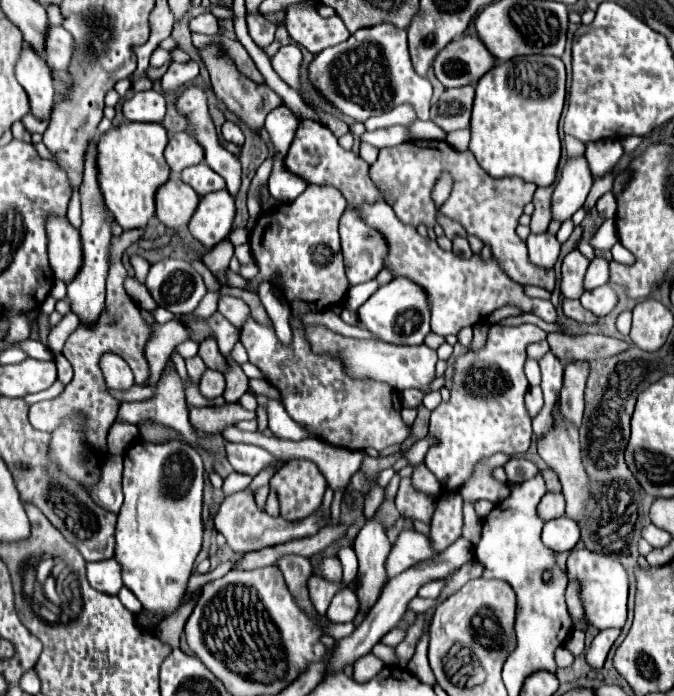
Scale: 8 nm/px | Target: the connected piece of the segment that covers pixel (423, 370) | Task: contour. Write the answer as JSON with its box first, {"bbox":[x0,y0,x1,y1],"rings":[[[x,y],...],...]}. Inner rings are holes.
{"bbox":[306,326,438,390],"rings":[[[308,326],[306,336],[312,344],[314,354],[330,352],[330,354],[338,356],[344,362],[344,366],[352,378],[380,380],[380,382],[390,384],[396,390],[406,390],[406,388],[428,390],[428,384],[434,380],[434,366],[438,362],[438,356],[436,356],[436,350],[428,348],[426,344],[396,346],[396,344],[384,344],[384,342],[374,342],[374,340],[346,338],[324,326]]]}

